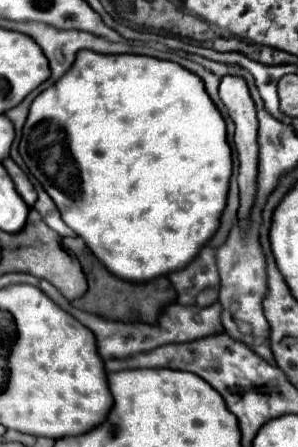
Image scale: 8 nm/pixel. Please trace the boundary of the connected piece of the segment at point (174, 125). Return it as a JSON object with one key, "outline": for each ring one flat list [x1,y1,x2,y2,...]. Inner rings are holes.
{"outline":[[79,51,75,65,51,87,47,87,43,93,39,93,29,109,27,125,23,125,23,135,19,143,19,153,27,165,27,169,33,173,33,177,43,185,43,189,49,193,49,197,55,201,61,219,79,235,85,239,87,247,95,253,99,261,105,263,105,267,121,277,131,281,151,281,159,275,167,275,175,269,183,269,187,261,195,259,195,253,213,237,219,215,223,211,227,189,229,189,229,177,231,177,231,147,227,143,225,135,225,121,217,107,213,105,211,97,205,91,203,81,191,73,189,69,181,67,173,61,161,61,147,55,103,55,103,53,91,53,91,51],[47,127,43,137,33,137,33,131],[33,143,37,143,39,151,33,155]]}

